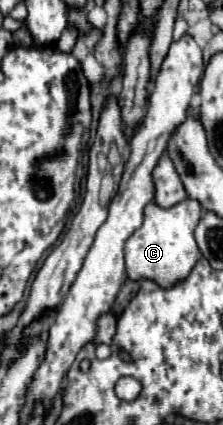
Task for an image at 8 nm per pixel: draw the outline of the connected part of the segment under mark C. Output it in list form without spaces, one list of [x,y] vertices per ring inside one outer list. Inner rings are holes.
[[[185,199],[169,209],[149,203],[143,213],[143,225],[125,241],[125,273],[131,281],[153,279],[159,287],[173,287],[189,275],[201,257],[193,231],[201,219],[201,207],[193,199]]]

